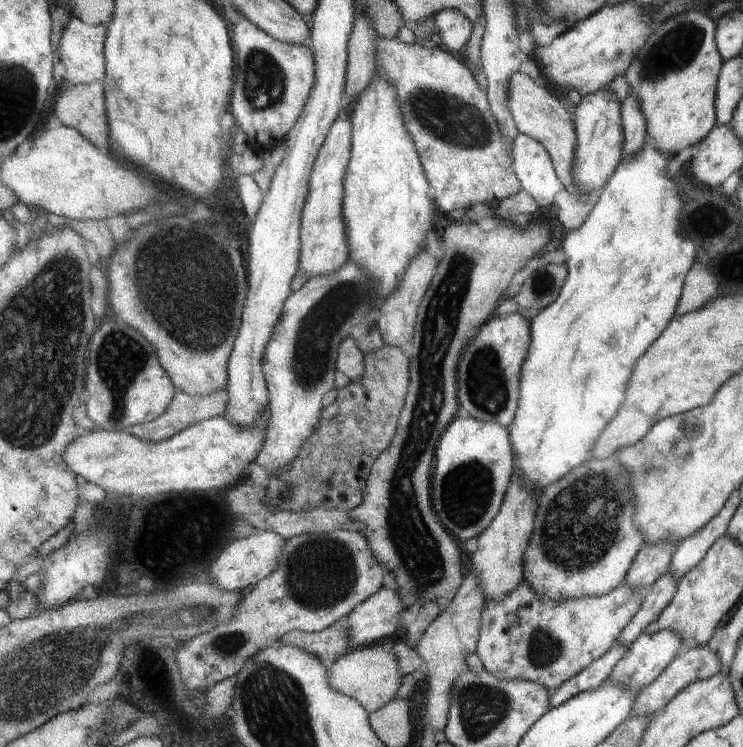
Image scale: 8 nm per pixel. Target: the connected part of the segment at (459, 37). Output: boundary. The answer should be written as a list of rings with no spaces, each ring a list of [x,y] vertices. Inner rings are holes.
[[[443,10],[434,17],[437,22],[437,40],[455,52],[464,50],[473,34],[472,20],[459,10]]]

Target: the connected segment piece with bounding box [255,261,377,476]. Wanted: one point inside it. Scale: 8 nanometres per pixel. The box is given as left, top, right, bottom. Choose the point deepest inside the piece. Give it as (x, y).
(300, 363)

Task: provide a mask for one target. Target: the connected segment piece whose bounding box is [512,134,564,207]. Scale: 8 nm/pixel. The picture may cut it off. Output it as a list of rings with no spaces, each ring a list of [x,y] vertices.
[[[520,134],[514,142],[513,168],[523,188],[541,206],[549,206],[564,186],[556,175],[548,152],[537,140]]]

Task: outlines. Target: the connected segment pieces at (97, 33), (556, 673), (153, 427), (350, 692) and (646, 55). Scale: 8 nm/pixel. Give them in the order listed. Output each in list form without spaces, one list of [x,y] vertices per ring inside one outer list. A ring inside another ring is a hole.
[[[72,16],[59,40],[59,58],[66,70],[65,78],[73,85],[103,83],[106,76],[106,42],[108,25],[93,25]]]
[[[525,579],[503,602],[486,602],[477,653],[485,669],[499,680],[537,682],[553,692],[616,643],[621,630],[639,610],[642,596],[643,591],[621,583],[603,596],[553,602],[537,594]]]
[[[226,388],[203,396],[191,396],[188,392],[178,390],[168,410],[157,420],[132,426],[128,431],[147,442],[163,442],[194,424],[225,415],[227,404],[229,392]]]
[[[369,646],[369,648],[356,648],[349,650],[344,656],[337,659],[328,668],[329,684],[343,692],[357,702],[363,704],[367,712],[375,712],[389,704],[397,696],[401,688],[401,672],[399,672],[399,662],[391,646]]]
[[[701,10],[669,16],[653,28],[625,71],[628,92],[635,94],[645,118],[646,138],[668,157],[703,140],[715,125],[713,96],[723,60],[715,50],[714,36],[714,20]]]

